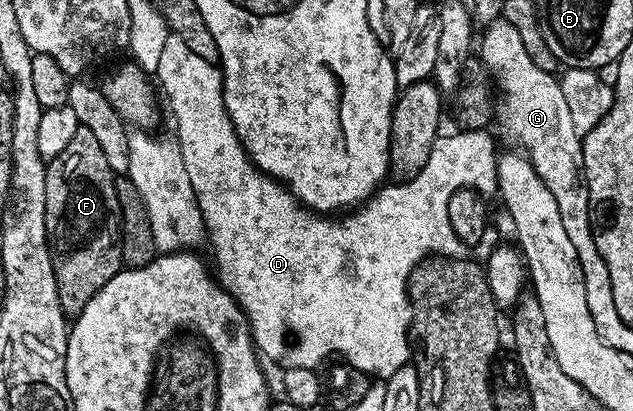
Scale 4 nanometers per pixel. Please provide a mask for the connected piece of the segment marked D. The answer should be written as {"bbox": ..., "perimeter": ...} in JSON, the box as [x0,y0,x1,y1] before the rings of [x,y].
{"bbox":[154,35,498,379],"perimeter":[[[169,35],[154,77],[155,80],[160,80],[160,85],[164,88],[165,95],[168,96],[168,105],[172,108],[172,117],[176,120],[176,134],[174,134],[174,137],[180,146],[182,163],[186,163],[186,175],[190,175],[190,187],[194,187],[196,202],[202,211],[207,244],[212,244],[212,253],[216,256],[215,276],[223,285],[224,290],[238,302],[240,310],[248,318],[248,328],[259,356],[264,359],[269,357],[270,360],[277,361],[280,367],[284,369],[293,369],[294,367],[316,369],[323,357],[328,357],[331,353],[341,353],[352,364],[351,368],[353,370],[367,373],[373,379],[386,379],[390,375],[394,375],[394,371],[398,371],[404,365],[409,364],[408,349],[410,353],[412,304],[408,302],[408,276],[416,270],[416,266],[420,262],[429,260],[433,255],[440,259],[460,259],[465,256],[466,246],[464,242],[456,238],[450,227],[448,204],[450,203],[450,195],[454,195],[454,191],[459,189],[473,189],[475,193],[479,193],[485,199],[491,198],[491,193],[493,196],[497,192],[496,159],[498,153],[488,131],[484,129],[465,129],[455,131],[456,133],[450,134],[449,137],[444,137],[445,135],[437,136],[434,147],[430,151],[430,159],[426,159],[426,167],[422,167],[422,171],[418,171],[413,177],[401,180],[399,183],[392,183],[396,185],[385,184],[379,192],[370,197],[355,211],[341,216],[344,217],[341,221],[332,221],[336,219],[328,215],[313,213],[311,209],[301,205],[295,195],[281,182],[277,181],[275,177],[269,177],[268,174],[253,165],[244,148],[240,146],[240,140],[234,131],[230,115],[226,111],[226,103],[223,102],[223,79],[219,68],[213,62],[194,55],[194,52],[186,47],[182,38]]]}

